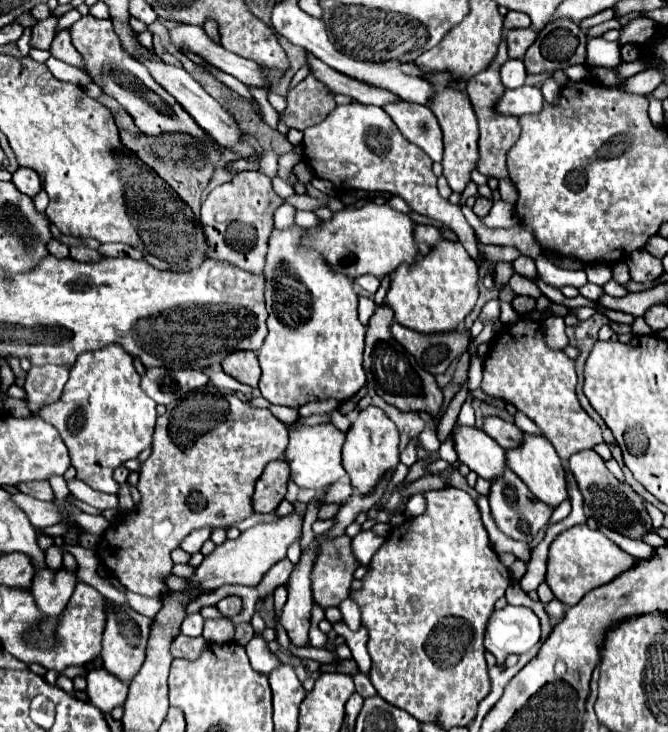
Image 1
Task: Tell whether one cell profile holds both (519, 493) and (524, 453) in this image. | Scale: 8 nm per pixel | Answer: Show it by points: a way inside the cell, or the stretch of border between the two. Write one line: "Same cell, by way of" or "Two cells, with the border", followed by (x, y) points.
Two cells, with the border (508, 467), (527, 484), (529, 490), (533, 491), (538, 501), (554, 507)

